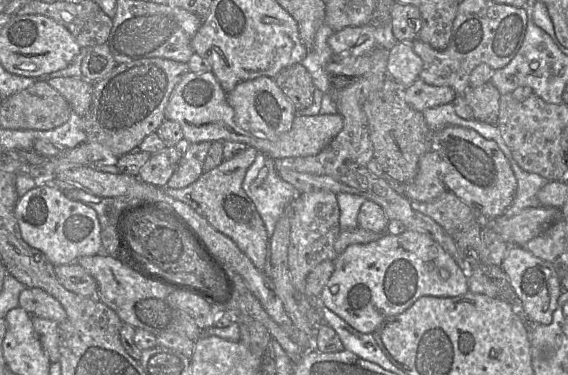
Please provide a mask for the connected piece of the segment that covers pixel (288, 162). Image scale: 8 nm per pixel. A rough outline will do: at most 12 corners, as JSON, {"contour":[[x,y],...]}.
{"contour":[[389,51],[330,94],[344,123],[318,154],[275,159],[276,170],[343,176],[374,158],[364,103],[388,76]]}

